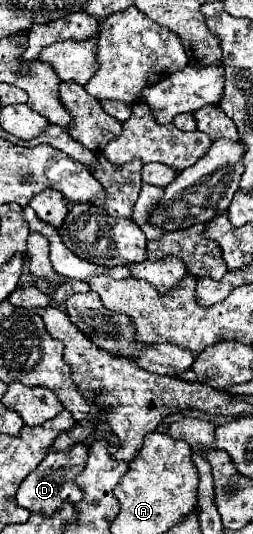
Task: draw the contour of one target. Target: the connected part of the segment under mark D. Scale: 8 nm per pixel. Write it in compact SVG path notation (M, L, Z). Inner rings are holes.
M76 445L70 455L66 453L48 453L38 469L34 469L20 485L16 493L16 501L20 507L26 507L28 511L38 511L42 515L52 515L64 501L76 503L82 499L82 491L76 485L76 477L82 473L86 461L86 449L82 445Z

